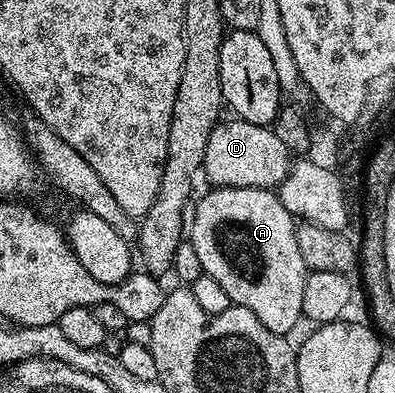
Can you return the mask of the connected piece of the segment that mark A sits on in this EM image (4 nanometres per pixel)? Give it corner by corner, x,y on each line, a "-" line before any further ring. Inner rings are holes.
214,186
209,190
211,192
198,205
196,205
197,203
193,205
192,219
188,224
188,240
195,247
197,257
200,258
200,266
203,273
216,278
216,282
220,282
220,287
224,290
224,294
228,294
231,305
243,308
244,310
252,310
252,314
256,314
256,318
260,318
260,322
264,322
264,326
276,334
280,334
281,336
290,334
290,331
297,326
298,320
301,321
303,319
304,282
308,275
308,269
304,266
304,258
300,258
300,250
296,246
295,217
291,216
288,210
284,210
284,206
280,202
278,195
268,188
220,188

